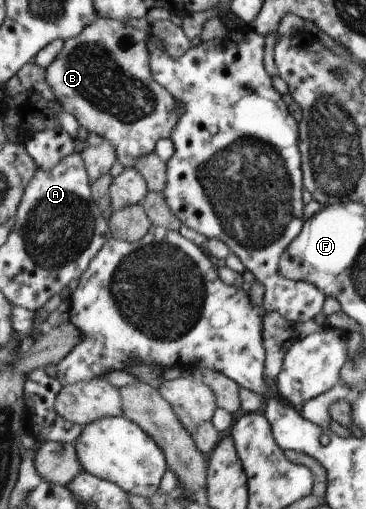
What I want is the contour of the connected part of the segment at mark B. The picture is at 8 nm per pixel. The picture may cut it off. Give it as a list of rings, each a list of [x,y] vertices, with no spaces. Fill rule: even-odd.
[[[145,16],[122,22],[97,17],[83,28],[79,35],[64,40],[61,51],[46,67],[44,75],[62,110],[72,115],[78,125],[88,132],[96,133],[110,143],[114,149],[116,161],[124,168],[133,168],[137,159],[153,152],[155,143],[159,139],[169,137],[179,119],[173,111],[175,99],[155,80],[148,64],[147,45],[153,40],[157,40],[169,55],[175,56],[189,49],[187,37],[170,20],[151,21]]]

